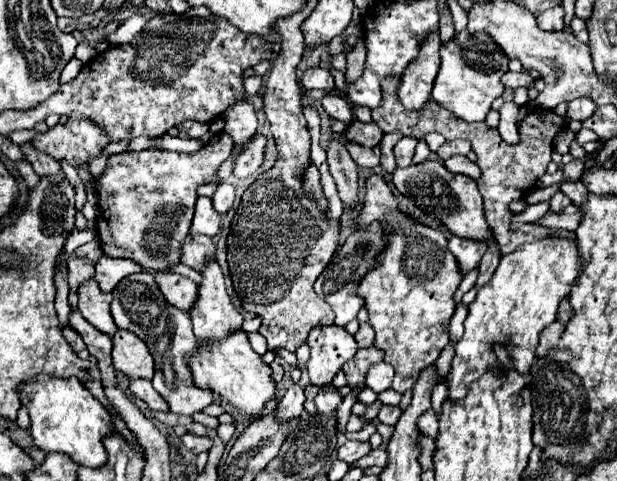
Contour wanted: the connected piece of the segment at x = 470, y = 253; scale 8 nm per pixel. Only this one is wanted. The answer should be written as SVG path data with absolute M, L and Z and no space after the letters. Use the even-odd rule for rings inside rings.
M453 236L449 240L449 250L457 258L459 268L461 268L461 274L467 274L469 270L473 270L479 264L481 256L487 250L487 244L475 242L475 240L463 240L459 236Z

